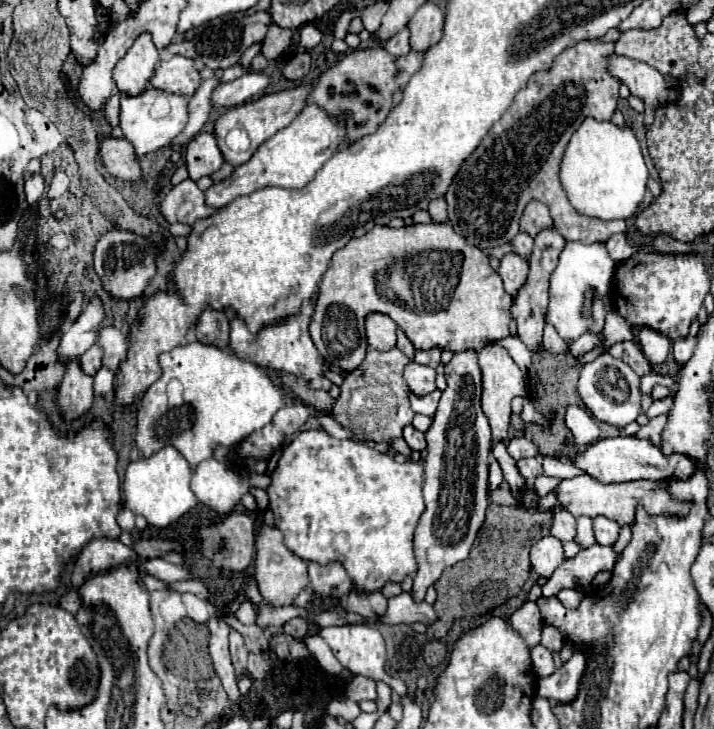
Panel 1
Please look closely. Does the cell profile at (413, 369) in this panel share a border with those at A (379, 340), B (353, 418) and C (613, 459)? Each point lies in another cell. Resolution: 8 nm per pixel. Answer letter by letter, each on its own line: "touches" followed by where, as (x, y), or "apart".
A: apart
B: touches (404, 377)
C: apart

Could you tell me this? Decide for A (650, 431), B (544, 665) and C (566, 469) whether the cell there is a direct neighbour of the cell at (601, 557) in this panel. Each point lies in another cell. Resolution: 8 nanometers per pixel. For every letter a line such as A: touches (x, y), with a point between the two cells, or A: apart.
A: apart
B: apart
C: apart

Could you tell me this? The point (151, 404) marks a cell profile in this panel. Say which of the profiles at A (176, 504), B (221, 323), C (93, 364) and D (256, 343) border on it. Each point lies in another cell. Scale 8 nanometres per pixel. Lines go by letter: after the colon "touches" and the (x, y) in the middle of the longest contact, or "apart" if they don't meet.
A: touches (175, 449)
B: touches (209, 343)
C: apart
D: touches (246, 359)

